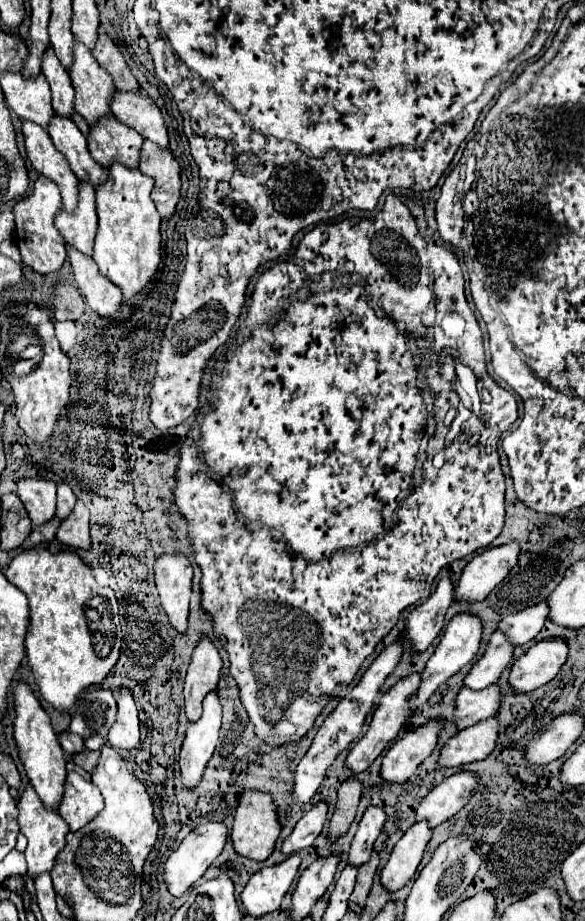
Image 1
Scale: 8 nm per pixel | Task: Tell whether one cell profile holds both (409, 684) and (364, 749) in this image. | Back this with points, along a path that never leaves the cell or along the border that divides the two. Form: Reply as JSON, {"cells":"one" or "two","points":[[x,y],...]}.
{"cells":"one","points":[[384,727]]}

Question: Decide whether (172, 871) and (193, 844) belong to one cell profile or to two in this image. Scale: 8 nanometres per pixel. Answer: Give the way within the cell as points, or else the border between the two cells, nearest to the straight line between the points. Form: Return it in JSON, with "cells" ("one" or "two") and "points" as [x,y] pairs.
{"cells":"one","points":[[185,858]]}

